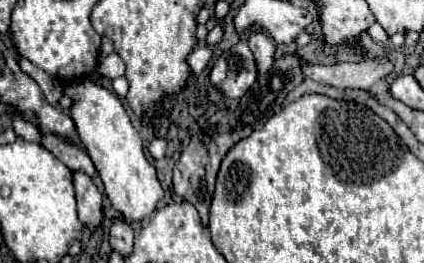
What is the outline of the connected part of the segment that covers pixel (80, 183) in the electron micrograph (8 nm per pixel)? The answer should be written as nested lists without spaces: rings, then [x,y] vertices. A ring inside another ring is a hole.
[[[83,172],[73,174],[73,184],[75,184],[75,194],[77,194],[79,220],[89,232],[93,232],[101,226],[101,220],[103,220],[101,194],[97,186],[93,184],[93,180]]]

